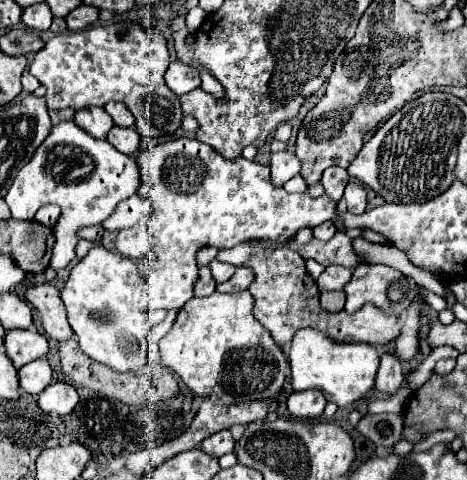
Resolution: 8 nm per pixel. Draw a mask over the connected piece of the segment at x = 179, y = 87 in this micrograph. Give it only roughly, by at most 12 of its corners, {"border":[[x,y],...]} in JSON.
{"border":[[179,60],[169,64],[165,82],[177,96],[201,84],[193,68]]}

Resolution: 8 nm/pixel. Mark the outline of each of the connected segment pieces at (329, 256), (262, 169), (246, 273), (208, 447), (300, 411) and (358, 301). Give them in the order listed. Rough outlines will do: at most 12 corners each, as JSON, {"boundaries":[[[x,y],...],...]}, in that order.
{"boundaries":[[[337,232],[329,242],[311,240],[299,250],[323,266],[355,268],[363,262],[351,238]],[[177,138],[137,156],[151,210],[115,244],[179,310],[195,252],[287,242],[333,214],[269,166]],[[241,266],[227,282],[217,284],[217,292],[247,290],[251,268]],[[221,430],[201,442],[201,450],[221,458],[233,452],[235,440]],[[319,390],[293,392],[287,410],[295,420],[319,418],[327,400]],[[359,264],[345,286],[347,312],[371,302],[399,316],[415,280],[385,264]]]}

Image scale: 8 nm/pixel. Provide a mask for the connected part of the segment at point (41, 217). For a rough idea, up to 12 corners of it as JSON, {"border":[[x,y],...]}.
{"border":[[55,204],[39,208],[35,220],[53,228],[61,210]]}

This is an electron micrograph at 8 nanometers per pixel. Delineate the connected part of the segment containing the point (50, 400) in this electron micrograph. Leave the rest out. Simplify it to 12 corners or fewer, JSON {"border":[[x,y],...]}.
{"border":[[55,382],[39,394],[47,414],[71,414],[79,402],[77,390]]}

